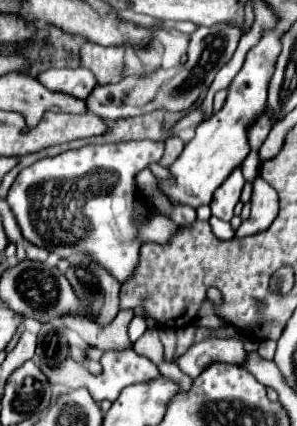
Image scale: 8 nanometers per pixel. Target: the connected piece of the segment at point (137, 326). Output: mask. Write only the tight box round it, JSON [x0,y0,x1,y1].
[128,315,146,342]

